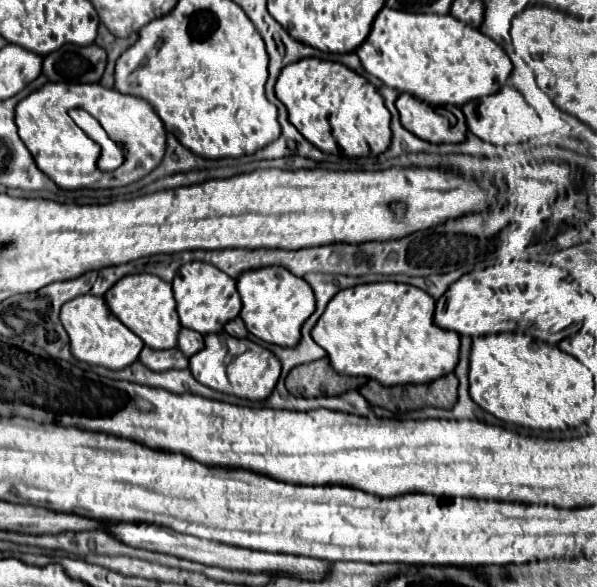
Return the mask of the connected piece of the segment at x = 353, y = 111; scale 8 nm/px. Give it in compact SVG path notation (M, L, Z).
M304 58L284 68L276 82L276 96L286 106L290 122L300 134L328 154L376 156L388 150L392 140L390 112L376 88L338 62Z

